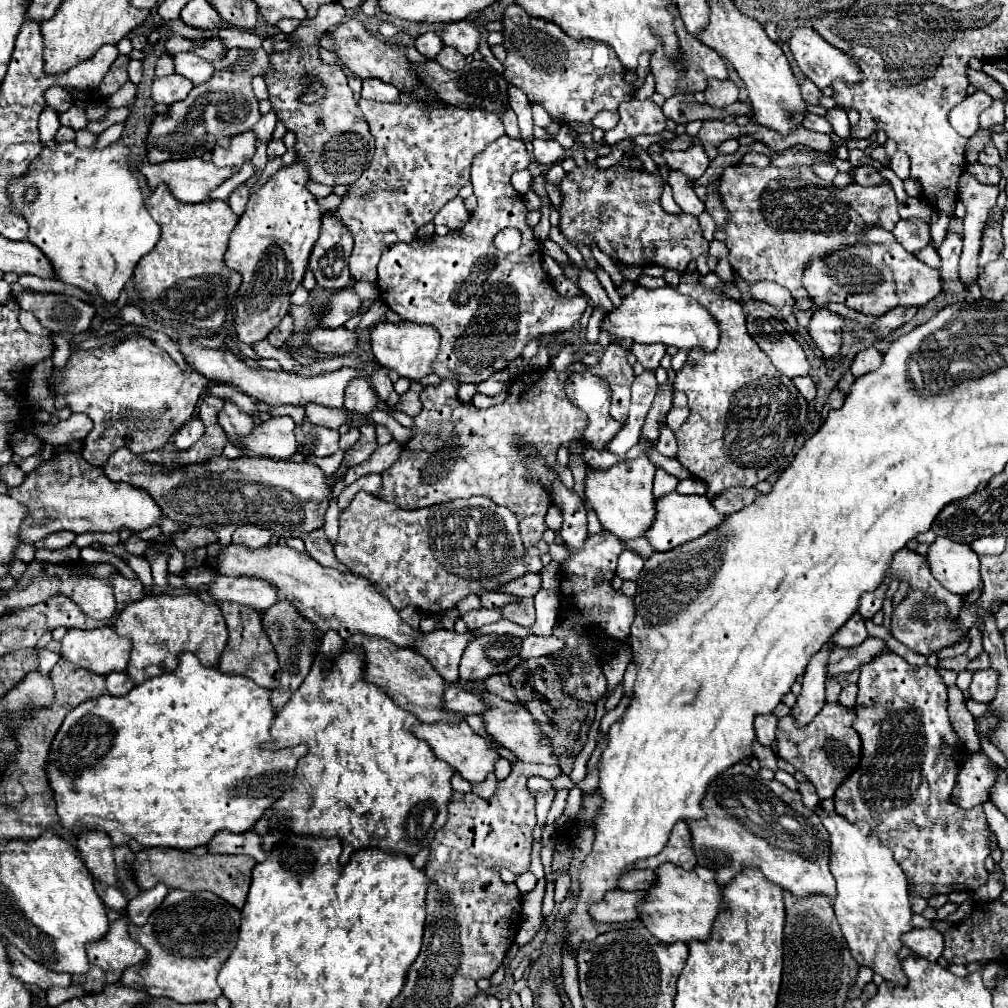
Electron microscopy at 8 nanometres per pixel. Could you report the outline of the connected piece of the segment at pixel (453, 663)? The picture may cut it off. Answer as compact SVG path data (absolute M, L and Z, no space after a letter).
M441 628L433 632L423 632L423 642L419 642L419 646L413 646L413 650L427 658L445 682L453 684L459 680L457 668L461 654L467 642L473 638L473 634L457 634Z

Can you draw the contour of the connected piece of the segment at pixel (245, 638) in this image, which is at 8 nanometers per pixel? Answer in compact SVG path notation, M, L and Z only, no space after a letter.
M221 602L219 608L221 608L225 622L227 622L227 628L229 628L229 642L223 650L219 670L223 670L225 674L243 674L267 690L273 690L275 686L279 686L277 654L271 648L269 636L265 634L263 626L261 626L259 612L251 610L249 606L237 604L237 602Z

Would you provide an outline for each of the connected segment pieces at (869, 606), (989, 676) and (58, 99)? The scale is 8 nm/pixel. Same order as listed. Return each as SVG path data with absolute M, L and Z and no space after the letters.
M881 584L881 586L879 586L877 590L873 590L873 592L863 594L863 598L859 600L859 614L861 614L865 620L869 620L875 612L881 610L881 604L883 604L883 598L885 598L885 590L881 590L881 588L885 588L885 584Z
M979 670L973 674L973 682L969 686L971 700L975 702L985 702L989 704L995 698L997 692L997 672L995 670Z
M49 88L49 90L47 90L47 102L49 102L49 106L53 106L53 110L57 110L59 114L61 114L61 112L67 112L67 110L73 106L71 94L69 94L67 90L63 90L63 88Z

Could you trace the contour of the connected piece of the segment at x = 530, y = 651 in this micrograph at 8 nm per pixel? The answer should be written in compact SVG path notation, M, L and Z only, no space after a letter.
M527 636L527 638L523 638L519 654L523 654L523 660L539 658L539 656L553 654L555 650L561 650L563 646L565 644L555 636L547 636L547 638L543 638L543 636Z

